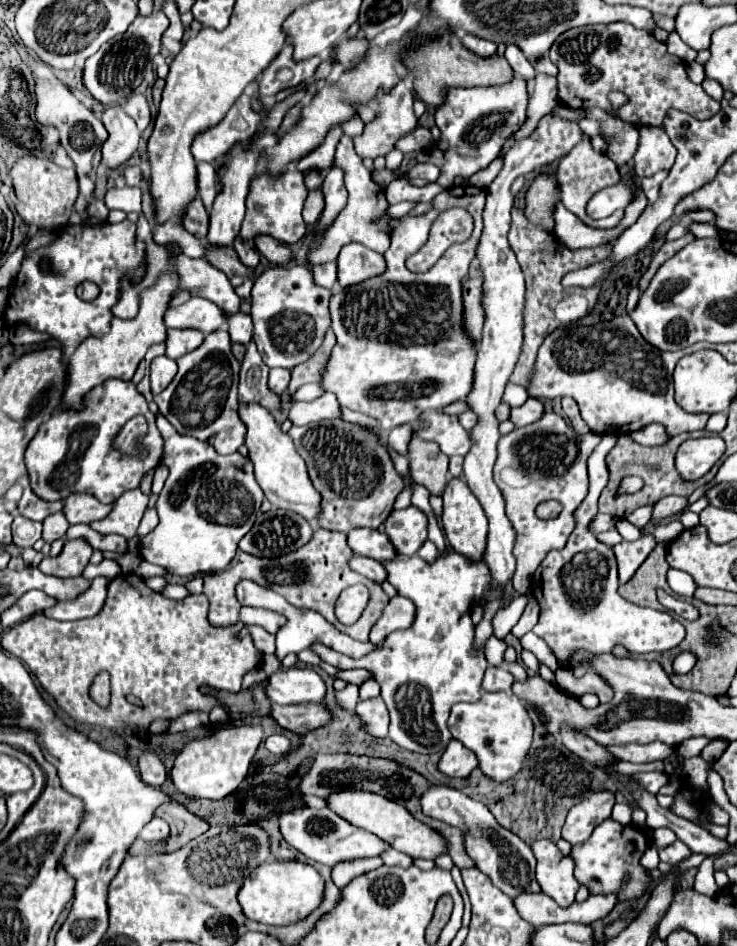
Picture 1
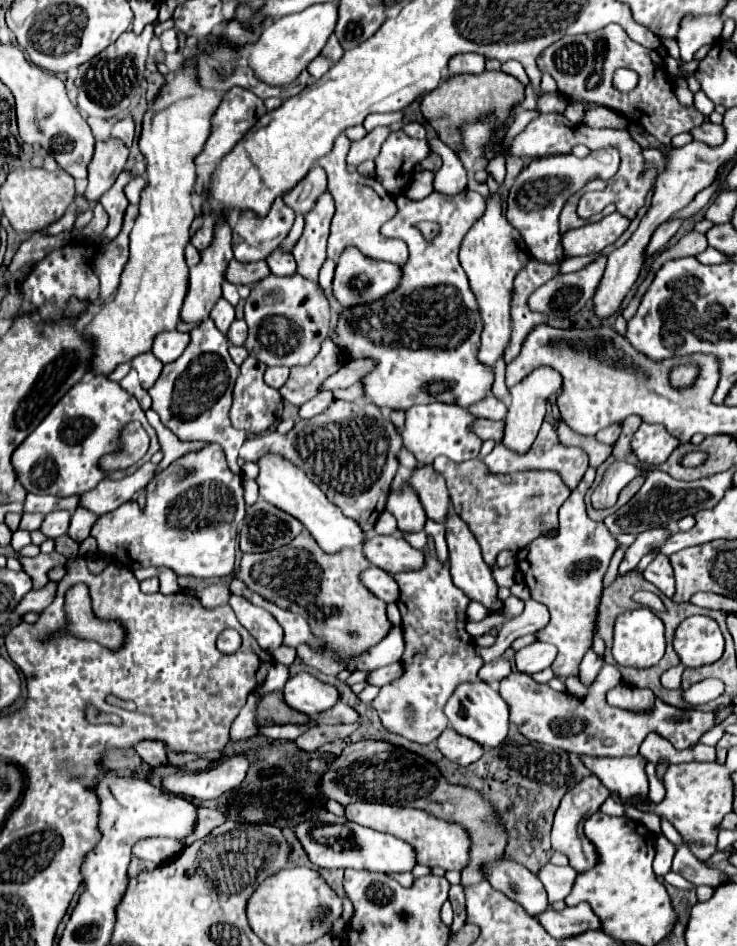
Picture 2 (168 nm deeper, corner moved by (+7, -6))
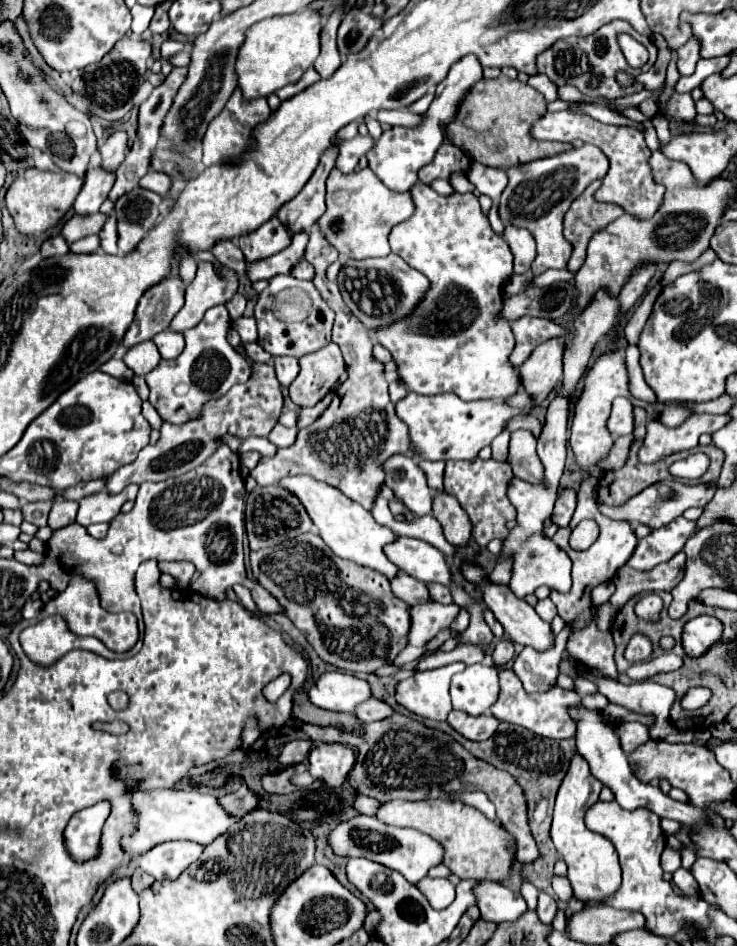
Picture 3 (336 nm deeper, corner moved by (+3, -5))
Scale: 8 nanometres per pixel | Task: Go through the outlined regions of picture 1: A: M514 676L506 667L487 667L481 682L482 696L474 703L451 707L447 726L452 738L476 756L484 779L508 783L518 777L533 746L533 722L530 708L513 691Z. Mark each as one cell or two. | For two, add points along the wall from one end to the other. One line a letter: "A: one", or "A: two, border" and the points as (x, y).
A: two, border (510, 690), (496, 691), (482, 692)

